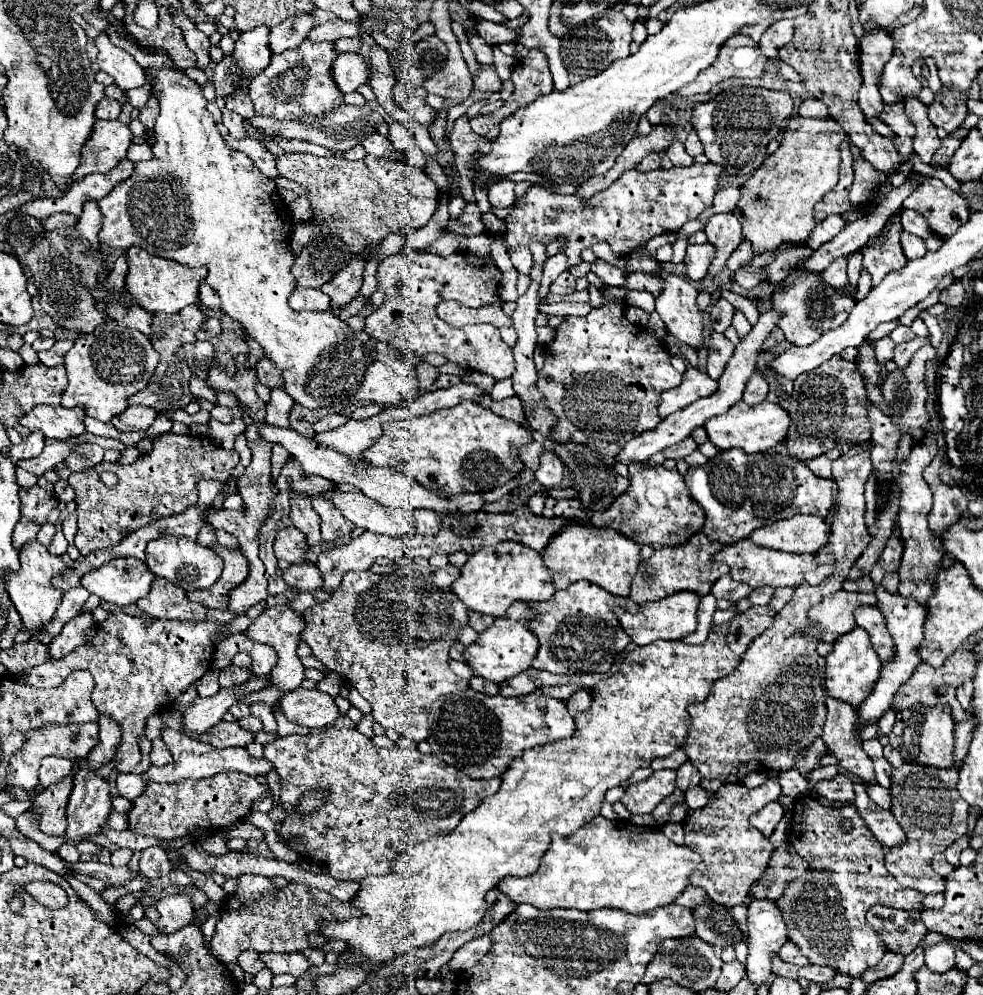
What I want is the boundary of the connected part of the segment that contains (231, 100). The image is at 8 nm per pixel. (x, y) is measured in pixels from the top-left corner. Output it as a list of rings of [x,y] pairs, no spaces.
[[[239,90],[231,96],[225,98],[225,106],[233,112],[237,112],[239,116],[243,118],[253,118],[255,116],[255,110],[253,110],[253,104],[249,102],[249,96],[247,96],[247,90]]]

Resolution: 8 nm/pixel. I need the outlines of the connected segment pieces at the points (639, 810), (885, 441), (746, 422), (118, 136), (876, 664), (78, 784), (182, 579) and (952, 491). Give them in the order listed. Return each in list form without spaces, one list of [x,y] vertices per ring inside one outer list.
[[[675,770],[653,772],[647,780],[627,786],[621,802],[631,814],[649,814],[663,798],[675,790]]]
[[[867,404],[867,416],[871,422],[871,460],[873,468],[879,472],[889,470],[889,460],[893,460],[893,452],[897,450],[897,428],[893,428],[893,422],[883,414],[877,404]]]
[[[741,400],[741,404],[735,404],[733,408],[729,408],[729,412],[725,412],[721,416],[713,416],[705,422],[707,436],[719,450],[741,448],[745,454],[765,452],[765,450],[781,444],[787,438],[789,426],[791,426],[791,420],[779,404],[761,402],[757,406],[749,406],[743,400]]]
[[[97,120],[93,136],[87,148],[83,148],[81,168],[77,168],[77,180],[91,172],[109,172],[119,160],[127,156],[127,148],[133,144],[133,134],[127,124],[119,120]]]
[[[857,626],[851,632],[839,636],[839,640],[833,642],[833,650],[825,656],[825,660],[827,660],[825,670],[827,694],[857,708],[857,704],[861,704],[861,700],[865,700],[865,696],[873,690],[873,684],[877,682],[881,670],[881,658],[873,650],[869,634]]]
[[[75,758],[73,760],[73,792],[69,796],[67,804],[67,830],[65,830],[65,844],[59,848],[59,856],[71,864],[79,862],[79,852],[75,844],[85,840],[89,834],[99,834],[101,824],[107,824],[107,818],[111,814],[111,786],[107,778],[95,774],[97,768],[91,768],[87,758]]]
[[[161,536],[157,540],[151,540],[145,548],[145,564],[149,564],[151,572],[155,576],[161,576],[165,580],[171,580],[173,584],[181,586],[183,590],[203,590],[211,588],[221,572],[223,572],[223,560],[209,548],[199,544],[193,538],[185,536]]]
[[[935,456],[923,472],[925,482],[929,484],[929,488],[933,492],[933,500],[935,500],[933,510],[929,512],[929,528],[933,528],[933,534],[937,534],[937,536],[941,536],[941,532],[953,520],[957,520],[957,516],[961,516],[961,512],[967,510],[965,492],[957,486],[943,484],[939,478],[939,466],[941,466],[941,460],[939,460],[939,456]]]

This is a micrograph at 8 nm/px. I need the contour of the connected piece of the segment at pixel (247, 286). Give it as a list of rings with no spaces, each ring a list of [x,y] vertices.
[[[149,66],[145,74],[151,82],[151,94],[159,100],[155,144],[151,146],[153,158],[135,162],[133,176],[99,200],[103,214],[99,240],[119,250],[139,246],[153,256],[169,258],[191,268],[207,266],[209,274],[205,282],[219,294],[223,312],[239,320],[247,334],[261,344],[265,354],[281,370],[287,394],[303,408],[323,408],[351,400],[351,408],[345,410],[345,414],[349,414],[355,406],[361,406],[361,402],[395,406],[413,400],[413,396],[419,394],[419,384],[411,360],[405,360],[389,344],[377,342],[365,332],[351,330],[329,312],[295,312],[289,308],[287,298],[297,286],[291,274],[295,258],[287,250],[293,222],[289,208],[281,204],[275,184],[255,168],[247,154],[225,144],[215,118],[207,110],[201,86],[195,80],[177,66]]]

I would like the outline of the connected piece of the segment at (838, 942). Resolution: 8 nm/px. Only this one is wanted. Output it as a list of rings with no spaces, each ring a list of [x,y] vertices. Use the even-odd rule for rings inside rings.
[[[811,794],[797,798],[791,818],[789,844],[809,864],[805,876],[797,880],[799,884],[789,884],[777,900],[787,924],[789,940],[805,952],[811,964],[831,966],[859,978],[863,970],[875,966],[885,954],[885,944],[867,924],[865,912],[875,904],[901,910],[921,910],[925,896],[901,886],[887,872],[881,844],[861,820],[853,804],[827,808]],[[843,820],[851,822],[849,832],[843,830]]]

